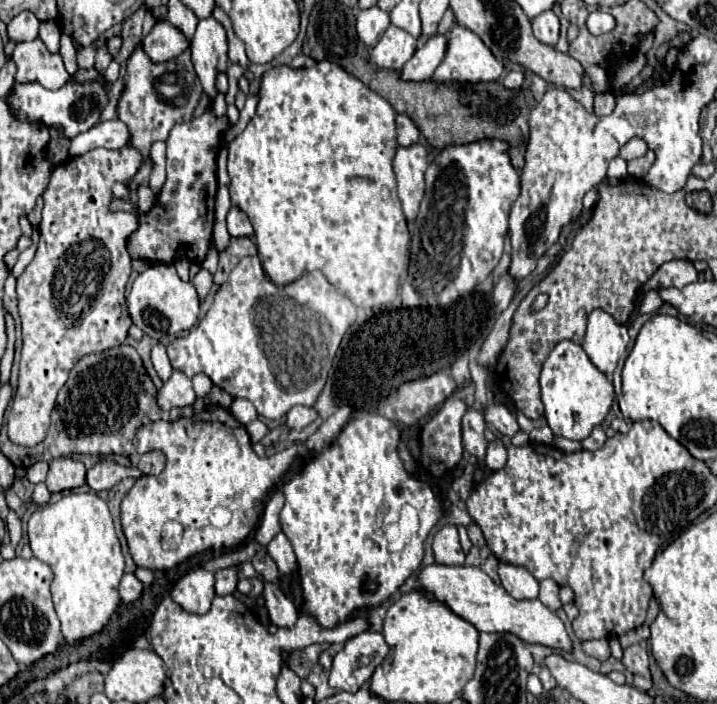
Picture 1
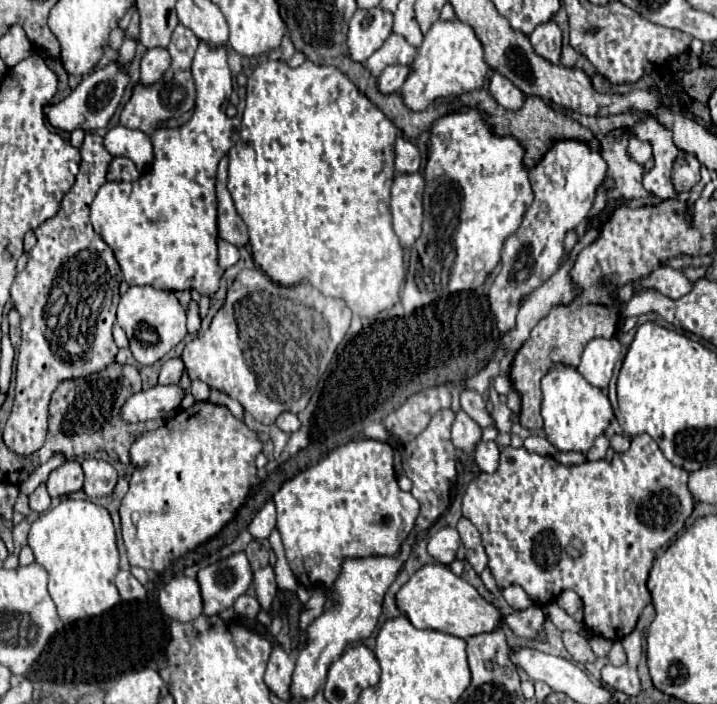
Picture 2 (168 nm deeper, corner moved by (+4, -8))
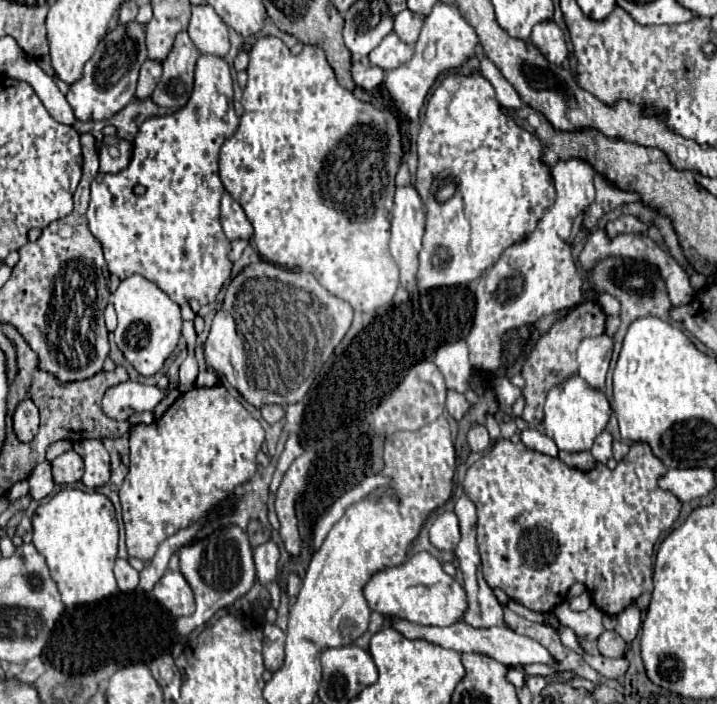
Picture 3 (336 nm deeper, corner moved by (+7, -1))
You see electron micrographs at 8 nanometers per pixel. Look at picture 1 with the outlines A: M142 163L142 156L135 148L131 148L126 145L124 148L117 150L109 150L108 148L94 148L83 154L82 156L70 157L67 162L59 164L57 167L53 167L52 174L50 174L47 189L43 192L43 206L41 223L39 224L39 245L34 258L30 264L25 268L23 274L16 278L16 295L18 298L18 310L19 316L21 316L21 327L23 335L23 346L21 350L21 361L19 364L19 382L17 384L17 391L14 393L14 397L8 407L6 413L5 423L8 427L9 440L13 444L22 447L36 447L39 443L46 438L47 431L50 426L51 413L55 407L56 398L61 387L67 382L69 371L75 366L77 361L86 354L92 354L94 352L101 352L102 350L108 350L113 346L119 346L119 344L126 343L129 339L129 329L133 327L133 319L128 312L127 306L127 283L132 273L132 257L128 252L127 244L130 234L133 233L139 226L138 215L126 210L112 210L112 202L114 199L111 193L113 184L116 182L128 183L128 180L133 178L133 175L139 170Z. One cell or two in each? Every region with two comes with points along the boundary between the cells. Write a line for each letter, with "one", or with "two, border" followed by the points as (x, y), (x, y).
A: one

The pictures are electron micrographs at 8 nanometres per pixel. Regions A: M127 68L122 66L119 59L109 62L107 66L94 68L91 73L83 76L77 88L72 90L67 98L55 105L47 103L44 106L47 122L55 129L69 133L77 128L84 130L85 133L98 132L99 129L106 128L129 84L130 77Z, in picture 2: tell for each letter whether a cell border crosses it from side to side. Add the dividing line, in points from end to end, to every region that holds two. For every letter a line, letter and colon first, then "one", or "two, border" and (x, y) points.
A: one

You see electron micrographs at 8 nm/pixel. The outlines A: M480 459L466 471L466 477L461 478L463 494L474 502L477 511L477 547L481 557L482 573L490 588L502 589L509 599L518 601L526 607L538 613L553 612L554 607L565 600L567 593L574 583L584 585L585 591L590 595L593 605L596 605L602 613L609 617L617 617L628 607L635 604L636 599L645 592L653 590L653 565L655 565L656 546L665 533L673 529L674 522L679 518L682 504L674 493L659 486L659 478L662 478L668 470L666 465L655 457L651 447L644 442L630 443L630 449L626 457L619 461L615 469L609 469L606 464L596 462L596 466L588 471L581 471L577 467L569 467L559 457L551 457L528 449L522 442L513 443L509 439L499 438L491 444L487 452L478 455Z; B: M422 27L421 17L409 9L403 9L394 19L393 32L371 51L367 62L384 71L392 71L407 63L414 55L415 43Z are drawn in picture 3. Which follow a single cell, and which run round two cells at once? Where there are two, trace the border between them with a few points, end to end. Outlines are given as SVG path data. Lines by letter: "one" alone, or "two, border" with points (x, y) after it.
A: one
B: two, border (392, 32), (395, 32), (407, 44), (414, 46)

